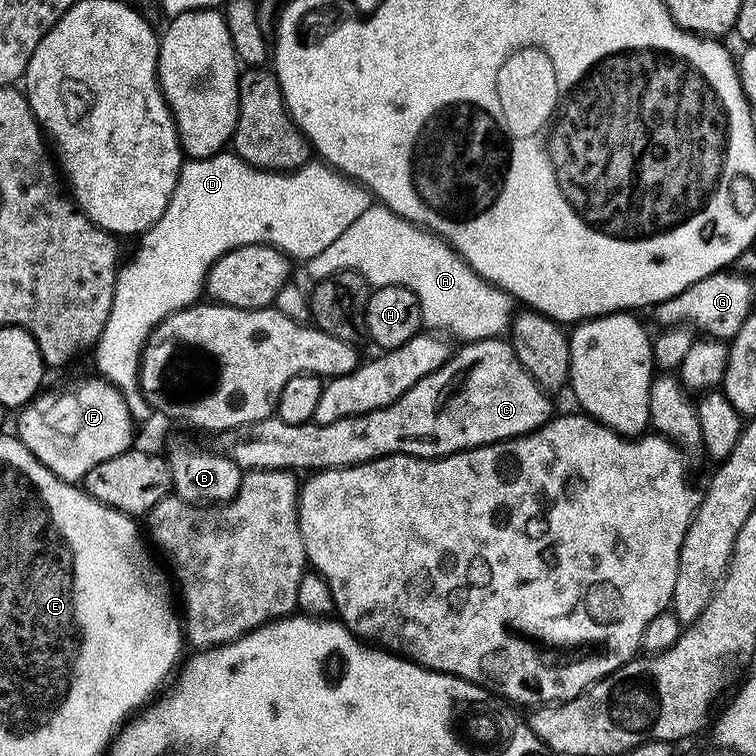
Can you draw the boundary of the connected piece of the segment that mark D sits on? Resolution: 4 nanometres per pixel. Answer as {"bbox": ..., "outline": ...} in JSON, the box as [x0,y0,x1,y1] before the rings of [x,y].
{"bbox":[94,150,370,394],"outline":[[[225,150],[201,160],[189,159],[180,165],[178,182],[170,194],[170,202],[160,218],[139,237],[140,249],[128,265],[116,273],[114,302],[110,318],[94,345],[96,368],[101,377],[109,380],[117,390],[125,394],[137,391],[132,382],[116,380],[114,376],[128,376],[128,372],[140,372],[140,355],[148,336],[170,314],[180,308],[190,308],[201,299],[206,288],[208,269],[219,258],[247,244],[268,244],[289,257],[297,256],[307,262],[311,256],[322,254],[334,238],[362,214],[370,203],[370,196],[355,180],[323,162],[309,162],[295,172],[266,172],[248,164],[240,156]]]}

